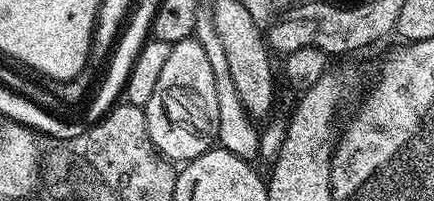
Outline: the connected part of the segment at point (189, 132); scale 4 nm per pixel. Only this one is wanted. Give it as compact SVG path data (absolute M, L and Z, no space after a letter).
M190 38L173 45L171 54L159 74L159 83L145 104L145 121L149 137L166 159L173 162L188 162L199 158L214 147L219 130L219 94L215 94L215 74L211 70L211 61L207 58L207 50L196 38Z

